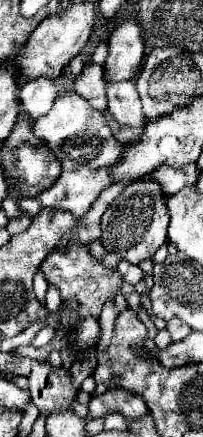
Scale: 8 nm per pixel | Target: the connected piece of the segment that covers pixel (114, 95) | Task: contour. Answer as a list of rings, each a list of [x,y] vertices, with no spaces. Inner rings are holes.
[[[107,81],[107,101],[107,111],[117,123],[127,127],[145,123],[135,81]]]

